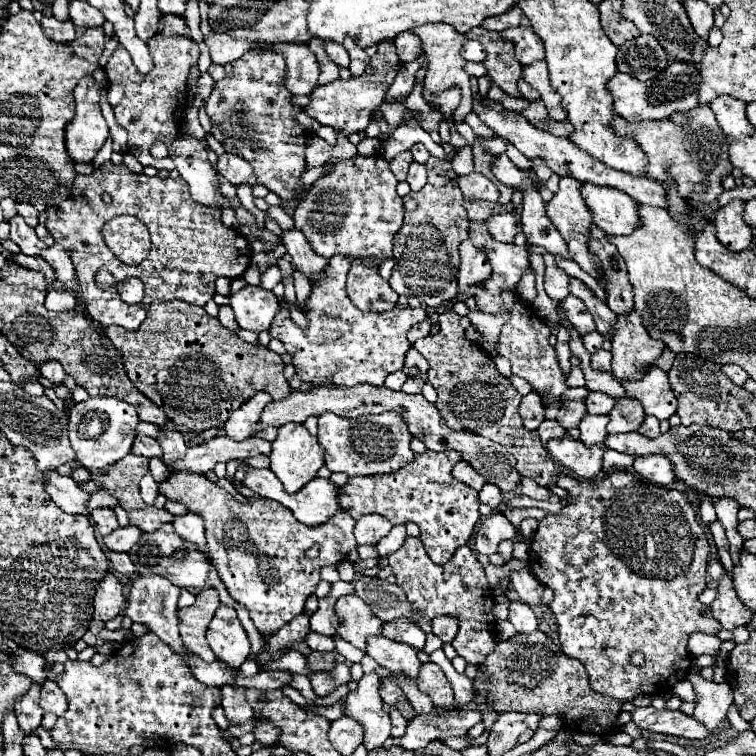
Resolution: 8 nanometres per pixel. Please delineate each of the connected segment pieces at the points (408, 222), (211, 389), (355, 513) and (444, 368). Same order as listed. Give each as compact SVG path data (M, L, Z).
M430 157L426 161L426 169L428 169L428 183L422 191L418 193L410 193L404 197L404 225L398 231L396 239L394 239L394 271L390 277L390 287L404 297L418 297L422 305L426 307L440 307L444 303L450 303L456 299L458 291L456 291L456 281L454 277L458 275L458 245L462 241L468 239L466 235L466 225L468 225L468 217L466 211L462 209L462 191L458 189L458 175L454 173L452 165L448 161Z
M156 301L150 305L146 321L138 331L124 331L122 327L114 325L108 327L108 339L120 351L128 379L138 387L138 391L154 401L168 415L168 419L174 421L174 425L186 427L194 433L222 427L230 413L258 391L270 393L272 399L284 399L292 393L292 387L282 375L284 361L280 355L268 347L244 343L230 329L222 327L218 319L210 317L202 307L186 305L184 301Z
M426 451L416 455L410 465L392 475L350 477L348 483L338 491L338 503L354 519L376 513L392 521L392 525L404 525L408 521L416 523L422 533L420 541L424 543L430 559L438 565L446 563L452 559L458 547L468 543L474 525L480 519L478 493L450 477L450 469L458 461L460 455L454 451Z
M454 311L440 315L440 331L418 339L414 349L430 363L428 379L438 393L436 407L448 427L454 431L476 433L504 445L516 457L516 471L522 477L530 477L538 485L548 487L554 473L554 461L542 445L538 431L528 431L522 425L522 417L518 413L522 395L514 389L510 379L498 373L494 359L480 345L466 339L464 329L460 327L460 315Z

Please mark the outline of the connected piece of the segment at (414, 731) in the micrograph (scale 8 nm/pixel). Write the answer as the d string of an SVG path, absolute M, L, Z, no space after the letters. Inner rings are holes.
M460 707L446 715L418 715L408 723L406 735L400 739L408 751L424 749L428 743L446 737L464 737L476 723L482 721L480 711Z

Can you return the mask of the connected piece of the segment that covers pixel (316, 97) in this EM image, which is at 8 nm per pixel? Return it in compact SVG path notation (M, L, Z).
M388 41L378 45L376 55L370 59L364 75L360 77L352 77L348 81L338 79L334 83L328 85L320 85L318 89L314 89L314 93L310 95L310 103L304 109L312 119L316 119L320 125L328 125L336 131L342 131L346 137L350 137L352 133L360 133L368 127L370 123L370 113L382 105L382 101L386 99L386 91L392 85L394 77L398 75L398 71L402 69L402 61L396 55L394 45L390 45Z

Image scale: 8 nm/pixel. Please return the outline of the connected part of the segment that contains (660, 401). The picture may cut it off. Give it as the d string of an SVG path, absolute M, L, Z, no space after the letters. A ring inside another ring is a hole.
M650 367L642 381L622 381L622 387L642 403L648 415L654 415L660 421L670 419L676 413L676 395L668 383L668 375L658 367Z

